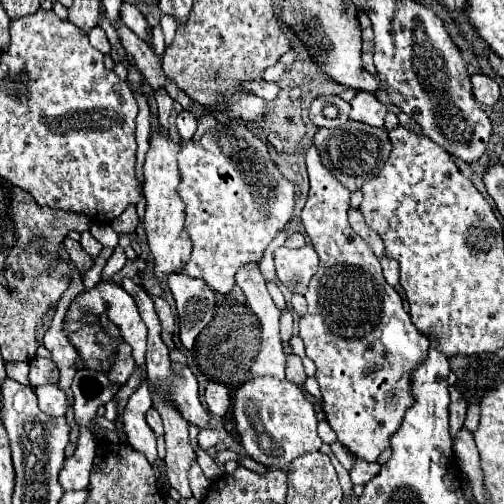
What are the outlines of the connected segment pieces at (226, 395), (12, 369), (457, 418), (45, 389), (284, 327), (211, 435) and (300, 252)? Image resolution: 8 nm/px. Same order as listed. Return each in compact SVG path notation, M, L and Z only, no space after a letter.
M210 381L206 391L204 391L204 399L206 399L206 405L208 405L208 411L212 415L218 415L218 417L224 417L232 405L232 399L230 399L230 391L226 385L222 383L214 383Z
M6 363L6 375L22 385L30 385L28 381L28 371L30 371L30 365L28 363Z
M452 385L450 387L450 433L452 437L464 427L464 417L466 417L466 401L460 395L460 391Z
M40 385L40 387L34 389L34 393L38 397L40 411L44 411L50 417L66 415L68 399L66 399L64 391L58 385Z
M284 311L280 317L280 337L282 341L290 341L292 337L292 313Z
M204 429L204 431L198 433L198 445L200 445L200 449L208 451L208 449L212 449L216 443L218 443L218 433L216 433L216 431Z
M310 243L300 249L278 247L274 251L274 265L276 265L276 275L280 283L292 293L304 295L308 281L318 269L318 257Z

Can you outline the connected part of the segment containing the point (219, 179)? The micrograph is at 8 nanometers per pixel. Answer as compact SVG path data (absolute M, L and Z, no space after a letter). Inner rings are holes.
M228 121L228 127L218 123L214 131L206 131L202 139L182 141L178 151L178 169L182 183L176 191L186 205L182 235L192 241L192 255L184 273L204 279L208 287L218 293L230 293L236 285L236 271L248 263L260 263L270 241L290 221L296 189L274 165L266 143L240 121Z

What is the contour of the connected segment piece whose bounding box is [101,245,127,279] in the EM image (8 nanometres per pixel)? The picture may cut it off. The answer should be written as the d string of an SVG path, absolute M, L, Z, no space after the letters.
M117 245L114 248L114 252L112 256L107 261L107 264L105 265L104 269L102 270L101 277L103 279L109 279L113 277L113 275L121 270L123 266L125 265L127 260L127 257L124 253L124 250Z

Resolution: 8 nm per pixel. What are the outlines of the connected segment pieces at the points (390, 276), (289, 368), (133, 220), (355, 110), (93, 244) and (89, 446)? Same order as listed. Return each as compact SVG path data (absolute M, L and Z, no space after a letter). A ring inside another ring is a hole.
M380 257L378 261L380 261L380 265L382 265L382 275L384 275L386 283L388 283L388 285L392 285L392 287L396 287L396 285L398 285L398 279L400 279L396 261L394 261L394 259L390 259L390 257Z
M288 355L288 363L286 363L286 379L296 383L298 387L304 387L304 381L306 381L306 373L304 373L304 367L302 367L302 359L298 355Z
M128 205L126 211L124 211L120 217L116 217L110 225L112 225L112 229L114 229L118 235L134 235L136 225L138 225L136 207L134 207L134 205Z
M356 93L356 97L350 101L352 111L350 119L372 125L372 127L384 127L384 117L386 117L386 107L370 93Z
M90 231L80 233L80 245L82 245L82 249L84 249L90 257L98 257L100 251L102 251L102 245L90 235Z
M78 427L78 447L72 457L64 461L64 467L60 471L60 485L64 491L78 491L88 487L90 471L92 471L92 459L96 451L96 439L86 427Z

